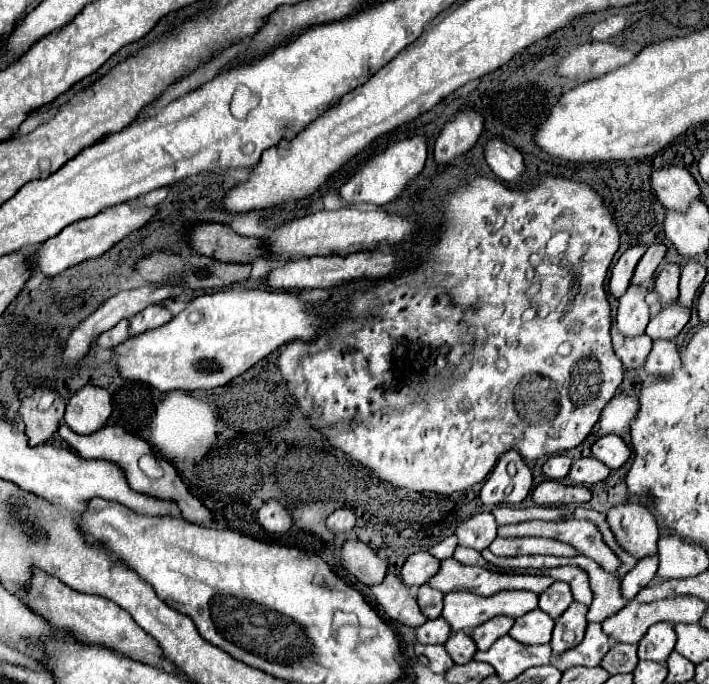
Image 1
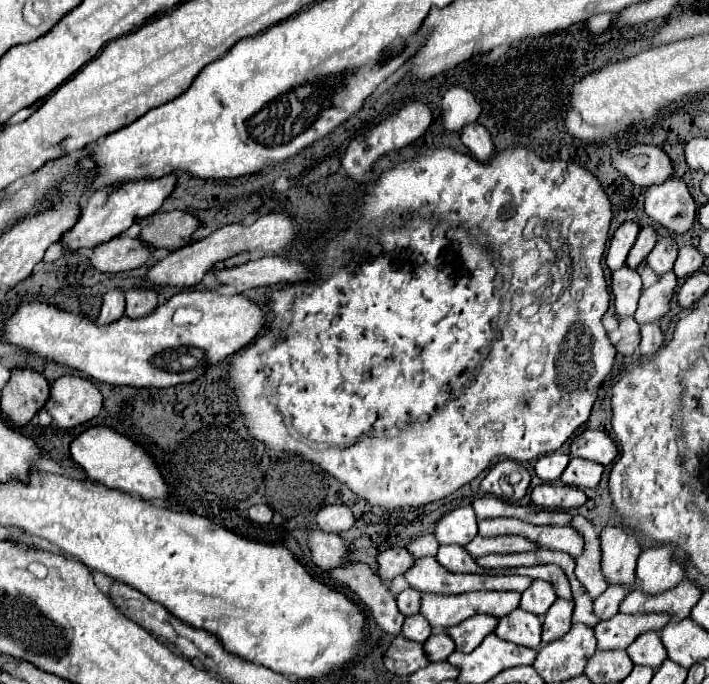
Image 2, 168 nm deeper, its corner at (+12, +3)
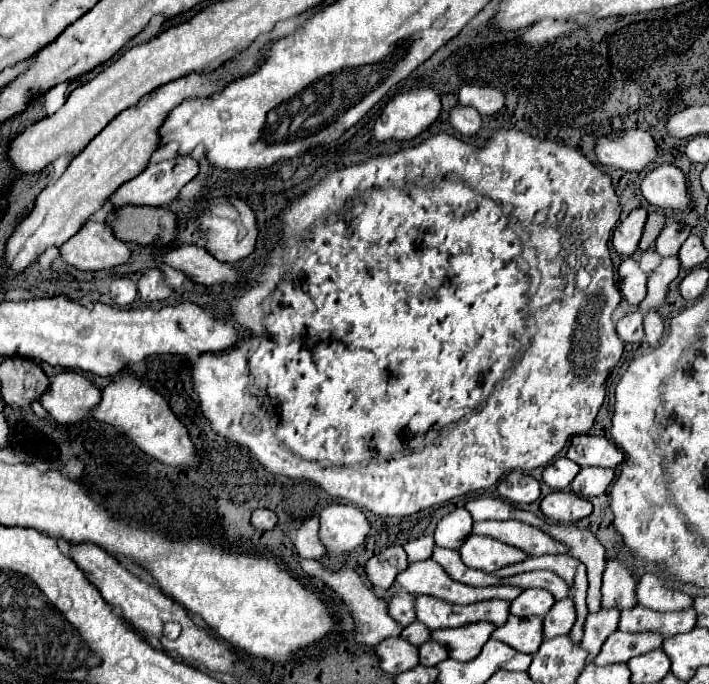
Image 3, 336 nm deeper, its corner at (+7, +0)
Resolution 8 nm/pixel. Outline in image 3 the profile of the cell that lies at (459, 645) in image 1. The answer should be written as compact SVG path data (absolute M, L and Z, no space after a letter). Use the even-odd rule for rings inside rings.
M429 640L419 648L419 664L423 664L423 666L437 666L445 658L449 658L447 648L435 640Z

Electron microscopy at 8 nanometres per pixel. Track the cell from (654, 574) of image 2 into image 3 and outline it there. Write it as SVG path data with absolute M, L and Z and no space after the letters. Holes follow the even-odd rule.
M645 574L639 580L635 592L639 606L657 612L679 612L693 604L693 600L687 594L679 590L671 590L671 586L663 578L657 578L655 574Z

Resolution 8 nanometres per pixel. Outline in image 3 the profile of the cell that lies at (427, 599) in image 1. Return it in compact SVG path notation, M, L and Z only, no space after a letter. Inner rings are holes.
M399 592L387 604L389 604L389 616L397 620L403 628L415 620L415 596L413 594Z

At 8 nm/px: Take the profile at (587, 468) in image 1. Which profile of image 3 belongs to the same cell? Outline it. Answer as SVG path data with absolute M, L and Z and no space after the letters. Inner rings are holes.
M581 468L577 478L571 482L571 490L585 498L601 496L611 484L613 476L615 474L611 468Z

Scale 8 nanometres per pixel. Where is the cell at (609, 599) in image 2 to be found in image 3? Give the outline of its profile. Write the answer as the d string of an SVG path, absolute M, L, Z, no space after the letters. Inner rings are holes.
M611 608L611 610L601 610L597 614L589 614L585 620L585 628L583 628L583 638L581 638L581 648L587 650L587 664L593 662L593 658L599 654L603 642L609 638L609 634L613 634L617 630L619 624L619 610Z

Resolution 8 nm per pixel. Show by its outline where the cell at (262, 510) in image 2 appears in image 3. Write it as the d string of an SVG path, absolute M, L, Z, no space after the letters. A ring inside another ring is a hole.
M253 510L251 514L251 526L257 530L273 530L277 524L277 516L271 510Z

